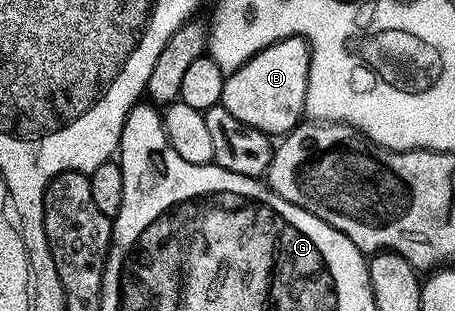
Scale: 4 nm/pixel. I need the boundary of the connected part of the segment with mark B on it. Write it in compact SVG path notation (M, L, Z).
M292 37L255 55L239 71L225 78L221 104L239 123L255 127L274 139L284 138L302 124L309 94L313 51L302 37Z

